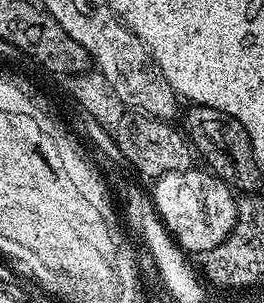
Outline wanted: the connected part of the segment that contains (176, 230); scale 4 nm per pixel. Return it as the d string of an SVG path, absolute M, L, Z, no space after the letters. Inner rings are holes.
M189 169L178 173L166 173L160 179L155 180L153 187L156 188L151 188L150 191L153 201L156 203L156 211L160 214L166 229L176 240L178 246L192 257L203 256L228 239L229 233L236 224L236 204L238 202L233 188L225 180L219 179L217 175L213 175L207 169L196 170Z

